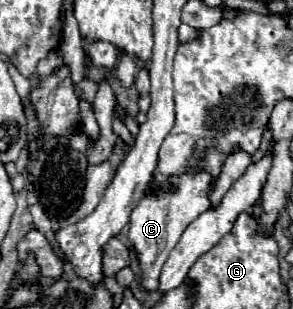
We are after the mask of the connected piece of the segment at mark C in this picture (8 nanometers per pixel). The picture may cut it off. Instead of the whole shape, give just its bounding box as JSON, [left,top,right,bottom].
[128,168,212,292]

